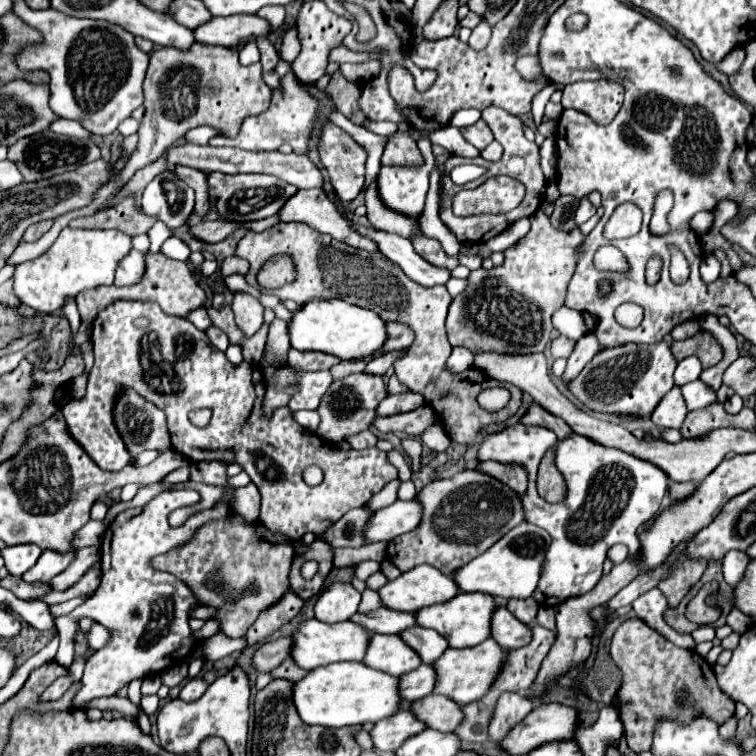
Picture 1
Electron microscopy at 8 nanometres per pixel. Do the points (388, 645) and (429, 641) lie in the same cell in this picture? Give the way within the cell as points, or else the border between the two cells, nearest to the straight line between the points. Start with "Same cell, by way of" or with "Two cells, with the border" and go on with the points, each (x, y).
Two cells, with the border (399, 635), (399, 638), (402, 638), (407, 646), (415, 649), (422, 663)

